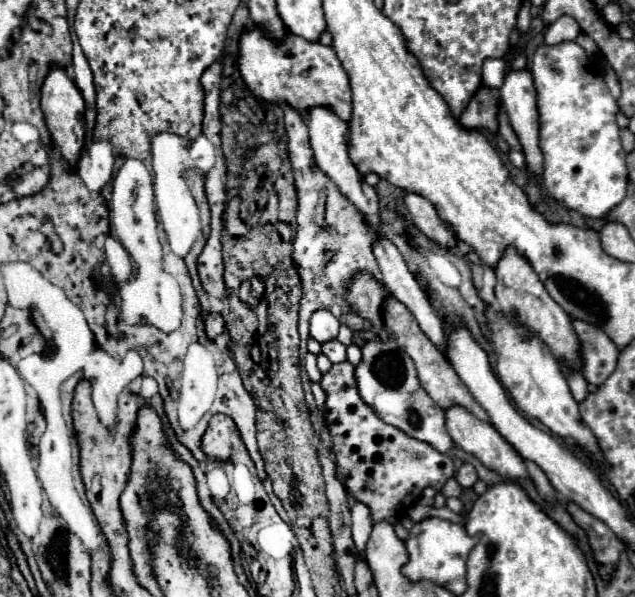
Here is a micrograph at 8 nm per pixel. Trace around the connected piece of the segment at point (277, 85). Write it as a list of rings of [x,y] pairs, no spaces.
[[[253,26],[239,38],[237,62],[243,84],[255,98],[271,106],[287,104],[293,110],[299,110],[299,114],[305,114],[311,110],[311,106],[331,106],[331,110],[335,110],[343,122],[351,120],[349,78],[331,46],[307,42],[291,32],[287,32],[281,40],[271,40],[267,38],[265,30]]]

